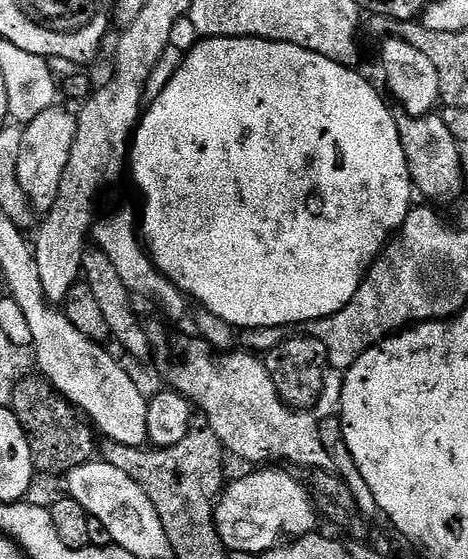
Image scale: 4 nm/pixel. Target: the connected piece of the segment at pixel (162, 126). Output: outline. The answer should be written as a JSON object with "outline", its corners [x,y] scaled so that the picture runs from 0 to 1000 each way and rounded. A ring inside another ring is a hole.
{"outline":[[[438,66],[421,73],[408,89],[395,93],[393,109],[380,120],[378,131],[361,141],[359,150],[340,161],[344,165],[333,174],[333,182],[314,190],[312,200],[301,208],[299,222],[293,229],[288,247],[278,268],[278,295],[286,304],[299,308],[299,331],[308,338],[342,338],[342,345],[325,345],[316,352],[316,376],[303,381],[303,410],[316,415],[314,444],[321,447],[321,460],[331,469],[331,478],[348,494],[378,512],[387,526],[404,524],[423,544],[442,558],[455,560],[457,565],[474,569],[485,581],[502,585],[506,590],[528,592],[532,589],[594,589],[618,585],[615,581],[647,583],[660,574],[686,574],[692,567],[714,564],[765,521],[780,488],[786,487],[795,469],[803,465],[821,449],[823,438],[833,426],[855,408],[857,399],[872,388],[874,374],[882,372],[885,333],[880,315],[868,292],[868,270],[859,270],[859,249],[850,242],[846,225],[848,204],[829,197],[825,182],[812,175],[812,166],[776,138],[769,131],[744,123],[741,114],[724,109],[707,109],[703,102],[690,102],[677,95],[665,95],[641,81],[622,81],[609,73],[571,73],[558,66]]]}

